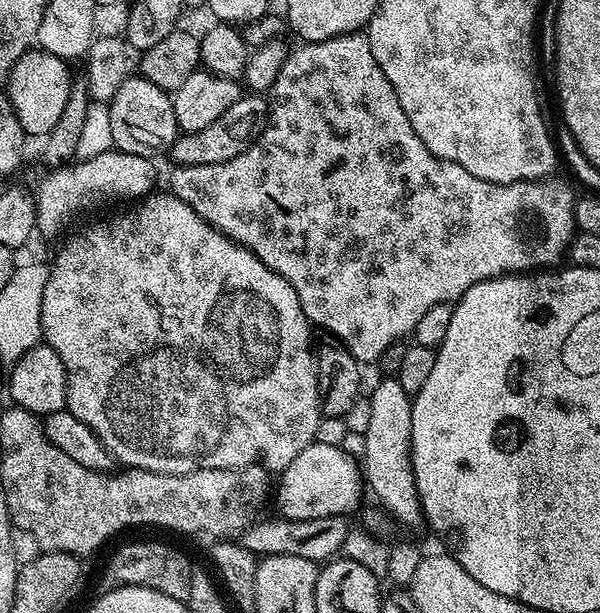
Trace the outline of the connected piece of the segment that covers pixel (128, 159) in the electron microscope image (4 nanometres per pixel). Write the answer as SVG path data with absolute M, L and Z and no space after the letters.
M112 149L92 159L72 161L61 167L52 167L47 176L33 187L35 197L35 226L38 234L59 235L63 226L74 215L90 209L102 199L131 199L138 201L154 192L155 167L145 155L125 153Z

